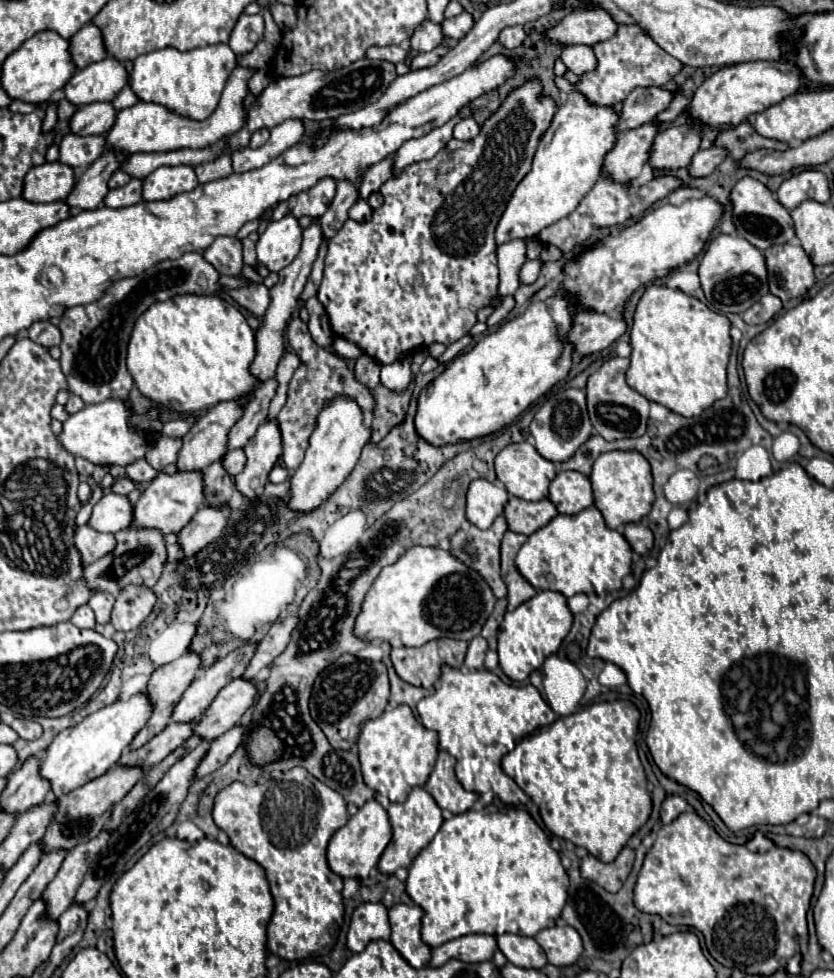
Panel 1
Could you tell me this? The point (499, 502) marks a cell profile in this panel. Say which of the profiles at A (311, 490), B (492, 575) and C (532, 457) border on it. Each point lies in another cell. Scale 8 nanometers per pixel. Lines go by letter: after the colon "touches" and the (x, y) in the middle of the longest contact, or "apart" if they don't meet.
A: apart
B: touches (488, 527)
C: touches (503, 485)

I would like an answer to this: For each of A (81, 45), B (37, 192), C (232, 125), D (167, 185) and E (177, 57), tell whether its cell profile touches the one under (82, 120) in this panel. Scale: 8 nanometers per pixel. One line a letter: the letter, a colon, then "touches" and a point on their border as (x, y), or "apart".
A: apart
B: apart
C: touches (112, 124)
D: apart
E: apart

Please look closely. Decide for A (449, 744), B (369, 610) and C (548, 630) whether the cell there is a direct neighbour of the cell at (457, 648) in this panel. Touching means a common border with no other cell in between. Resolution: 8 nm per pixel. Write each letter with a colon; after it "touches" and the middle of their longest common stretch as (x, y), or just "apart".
A: touches (448, 666)
B: touches (433, 640)
C: apart

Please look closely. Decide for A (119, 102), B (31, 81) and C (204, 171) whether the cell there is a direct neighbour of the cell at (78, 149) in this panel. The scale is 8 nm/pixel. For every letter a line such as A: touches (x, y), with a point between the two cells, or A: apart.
A: apart
B: apart
C: apart

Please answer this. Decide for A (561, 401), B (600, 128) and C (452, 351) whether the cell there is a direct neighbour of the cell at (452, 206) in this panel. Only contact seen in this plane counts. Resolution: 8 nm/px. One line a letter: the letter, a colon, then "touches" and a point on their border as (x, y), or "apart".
A: apart
B: touches (522, 177)
C: touches (457, 340)

